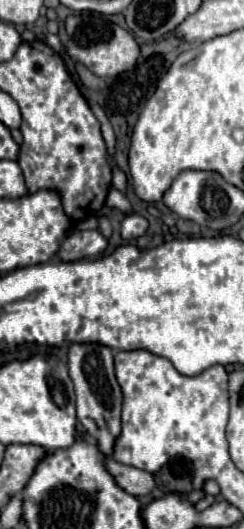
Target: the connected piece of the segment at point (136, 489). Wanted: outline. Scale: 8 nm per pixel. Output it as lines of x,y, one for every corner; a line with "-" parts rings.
107,458
107,468
109,468
109,472
113,474
115,482
117,482
123,490
127,490
129,494
133,494
133,496
147,496
147,494
151,494
153,488
155,488
153,476
151,476
149,472
145,472
145,470
119,464
119,462
115,462
113,458

